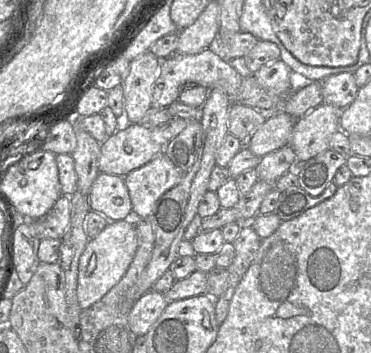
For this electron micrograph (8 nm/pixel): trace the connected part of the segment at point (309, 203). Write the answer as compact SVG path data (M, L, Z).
M332 181L321 195L312 197L299 185L292 187L280 192L277 206L272 213L275 213L282 222L291 220L301 215L307 209L330 198L336 192L337 188L338 187Z

